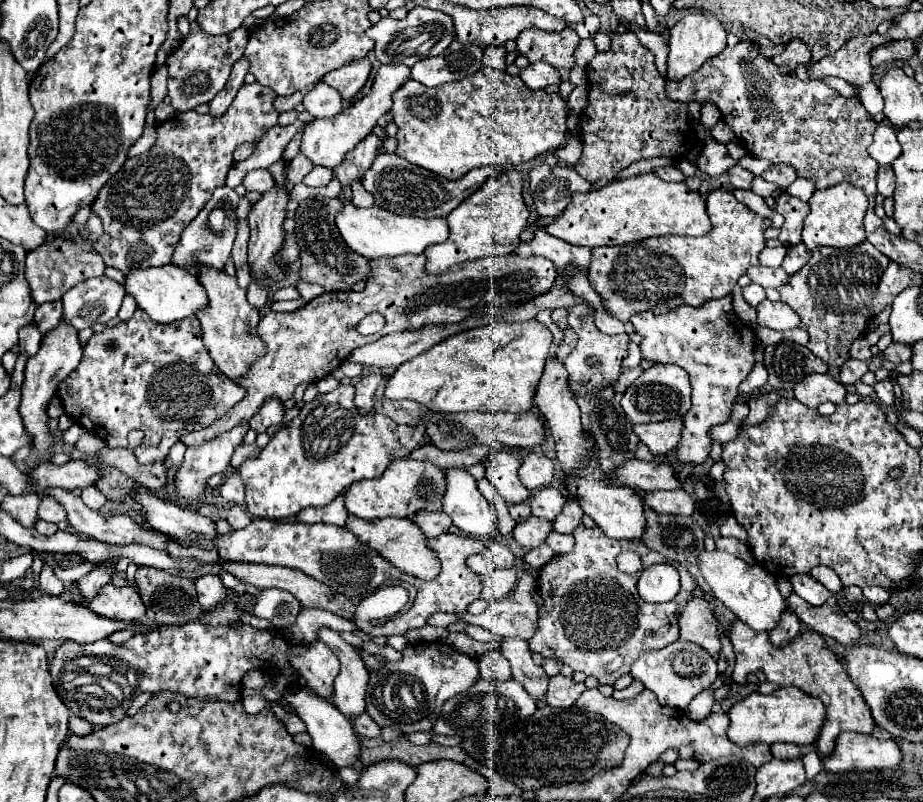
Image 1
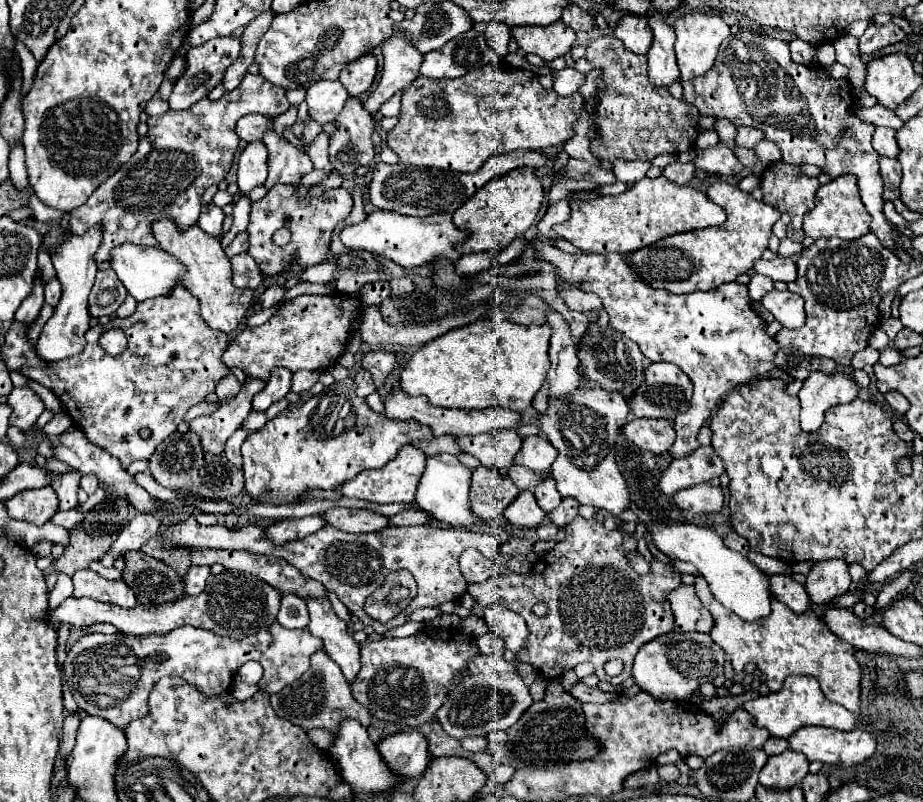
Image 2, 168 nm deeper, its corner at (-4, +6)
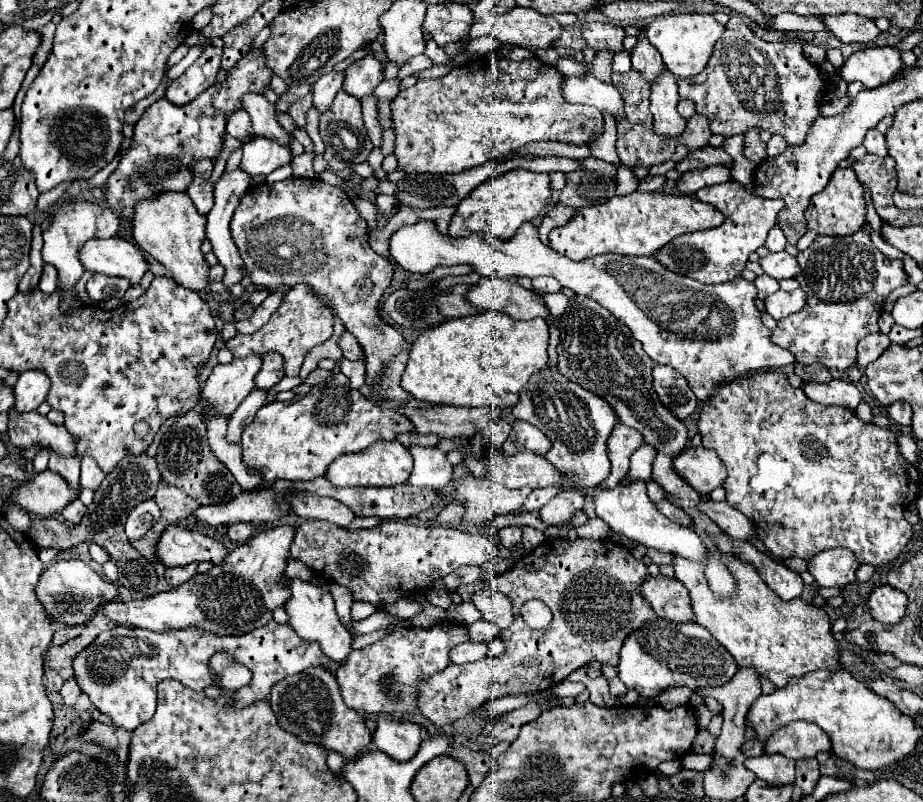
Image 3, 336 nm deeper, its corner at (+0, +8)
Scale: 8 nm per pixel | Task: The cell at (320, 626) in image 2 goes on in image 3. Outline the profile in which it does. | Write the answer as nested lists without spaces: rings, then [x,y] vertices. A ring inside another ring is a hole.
[[[289,578],[287,588],[291,590],[291,600],[285,606],[285,610],[289,614],[287,624],[297,632],[299,638],[303,638],[307,642],[317,642],[327,658],[331,658],[335,662],[347,660],[347,656],[351,652],[351,634],[341,624],[341,620],[335,612],[335,604],[333,604],[331,594],[321,586],[315,586],[311,582],[305,582],[299,578]]]

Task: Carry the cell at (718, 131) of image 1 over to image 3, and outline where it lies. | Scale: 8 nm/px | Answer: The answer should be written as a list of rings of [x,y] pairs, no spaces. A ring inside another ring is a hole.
[[[759,130],[747,132],[747,136],[745,136],[745,156],[755,164],[761,164],[767,158],[767,146],[765,146],[765,142],[759,140]]]

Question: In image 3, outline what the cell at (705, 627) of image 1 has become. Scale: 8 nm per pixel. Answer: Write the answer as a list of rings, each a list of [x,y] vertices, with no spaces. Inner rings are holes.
[[[645,576],[643,584],[639,586],[641,596],[649,602],[651,610],[667,618],[671,622],[691,622],[691,602],[687,596],[687,588],[679,584],[679,580],[671,580],[667,576]]]

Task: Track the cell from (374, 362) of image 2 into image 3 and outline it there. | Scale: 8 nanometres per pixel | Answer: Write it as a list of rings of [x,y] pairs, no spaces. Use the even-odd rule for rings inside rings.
[[[345,330],[337,340],[337,344],[347,360],[363,360],[363,350],[359,348],[359,342],[355,340],[355,336],[351,336],[351,332]]]

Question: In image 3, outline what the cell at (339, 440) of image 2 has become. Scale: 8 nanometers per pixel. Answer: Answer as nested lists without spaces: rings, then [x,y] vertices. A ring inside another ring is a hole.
[[[333,372],[331,376],[335,376],[335,390],[325,382],[313,386],[305,398],[297,398],[291,402],[269,402],[257,412],[255,422],[245,428],[241,438],[243,462],[249,468],[257,470],[263,476],[263,480],[267,480],[267,484],[273,484],[275,480],[311,480],[323,476],[327,466],[337,456],[345,452],[361,452],[377,440],[395,440],[397,434],[413,430],[411,422],[403,414],[381,410],[359,390],[353,390],[349,386],[349,380],[341,372]]]

